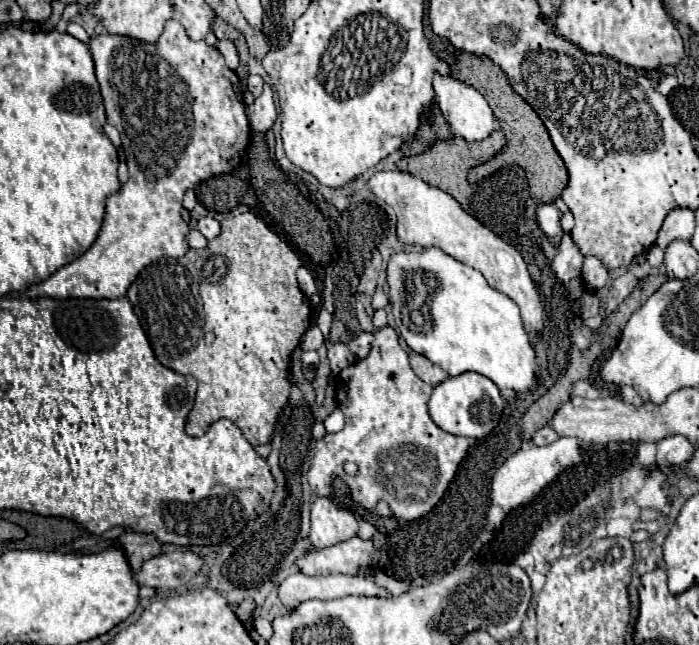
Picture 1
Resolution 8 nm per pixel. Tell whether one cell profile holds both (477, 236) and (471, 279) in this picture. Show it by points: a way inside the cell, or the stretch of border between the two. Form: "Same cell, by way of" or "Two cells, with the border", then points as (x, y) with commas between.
Two cells, with the border (455, 258), (458, 262), (467, 264), (474, 268), (474, 270), (481, 272), (482, 276), (488, 281), (488, 284), (490, 284)

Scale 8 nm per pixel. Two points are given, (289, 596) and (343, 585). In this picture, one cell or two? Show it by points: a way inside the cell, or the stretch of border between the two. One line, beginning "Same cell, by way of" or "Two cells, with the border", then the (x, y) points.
Same cell, by way of (316, 591)

